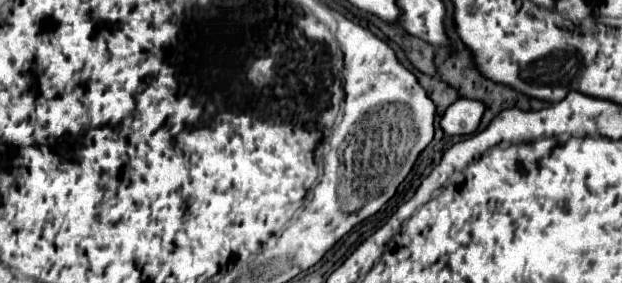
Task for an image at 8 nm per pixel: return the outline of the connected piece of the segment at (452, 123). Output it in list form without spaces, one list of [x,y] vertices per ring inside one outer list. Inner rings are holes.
[[[459,98],[455,100],[447,112],[441,118],[441,128],[445,134],[473,134],[481,122],[481,116],[485,112],[485,104],[471,98]]]

